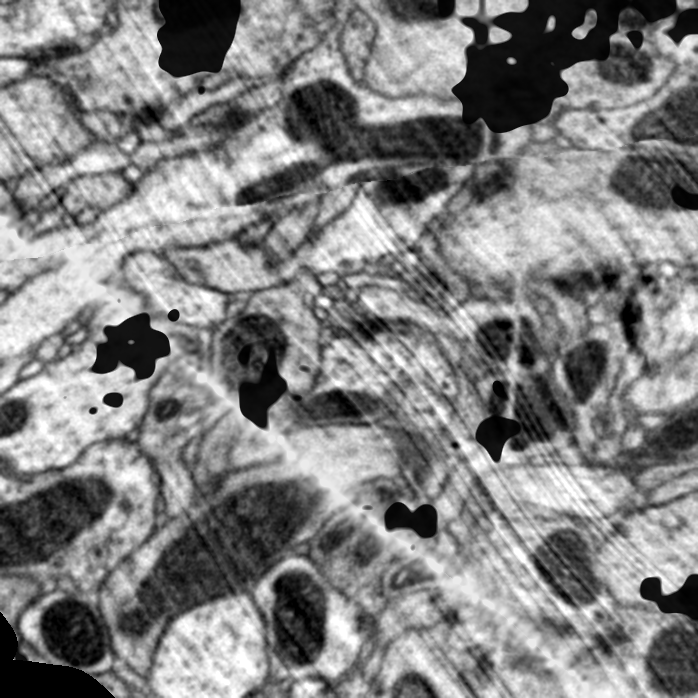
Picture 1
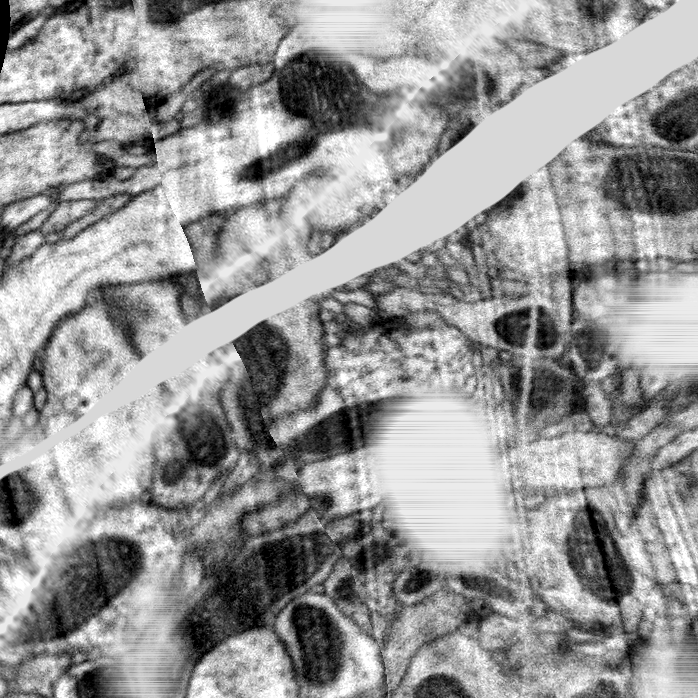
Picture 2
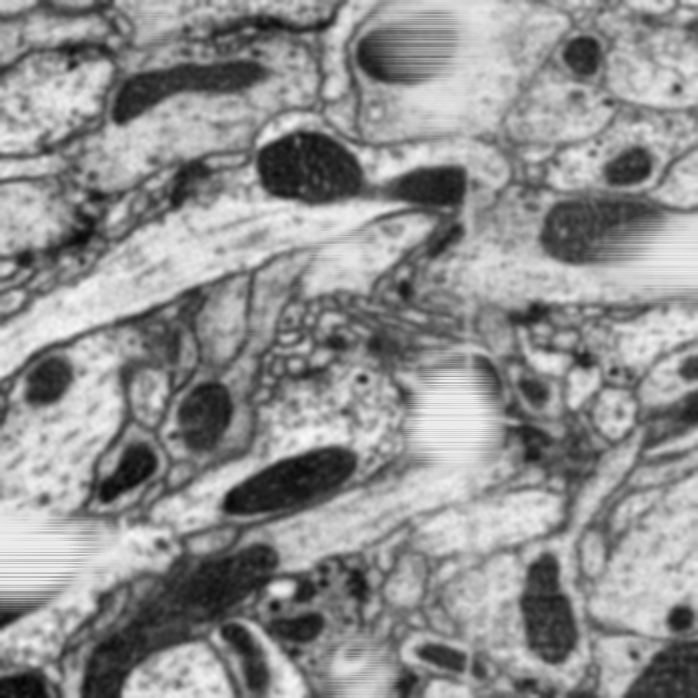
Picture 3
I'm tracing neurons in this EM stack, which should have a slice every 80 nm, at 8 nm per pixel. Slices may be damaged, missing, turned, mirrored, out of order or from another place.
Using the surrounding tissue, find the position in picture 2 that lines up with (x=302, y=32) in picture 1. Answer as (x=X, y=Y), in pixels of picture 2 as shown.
(x=295, y=6)

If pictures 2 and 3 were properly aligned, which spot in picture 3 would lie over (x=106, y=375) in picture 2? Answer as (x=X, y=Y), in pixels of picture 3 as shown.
(x=74, y=397)

